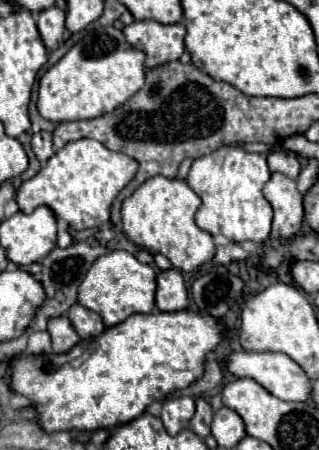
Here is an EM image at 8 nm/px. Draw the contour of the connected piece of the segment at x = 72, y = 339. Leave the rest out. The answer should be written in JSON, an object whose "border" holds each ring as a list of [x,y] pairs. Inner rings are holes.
{"border":[[[64,315],[52,317],[48,321],[48,333],[50,333],[50,339],[52,339],[52,351],[54,353],[66,353],[68,349],[72,349],[80,341],[70,319],[64,317]]]}

